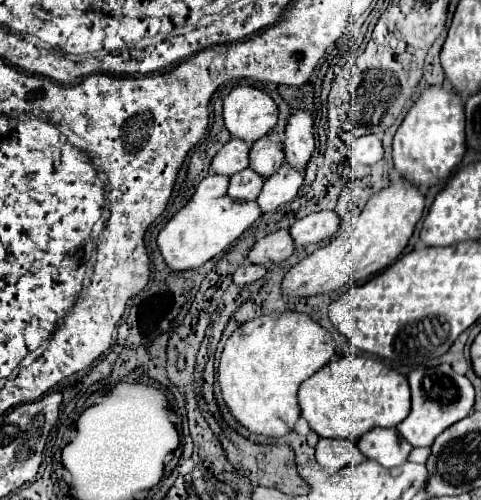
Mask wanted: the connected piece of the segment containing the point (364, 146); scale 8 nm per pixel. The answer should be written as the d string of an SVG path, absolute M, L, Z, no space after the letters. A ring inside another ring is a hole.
M374 134L370 136L362 136L354 142L354 148L352 148L352 154L354 158L360 162L360 164L376 164L382 160L384 156L384 148L382 148L382 140Z

